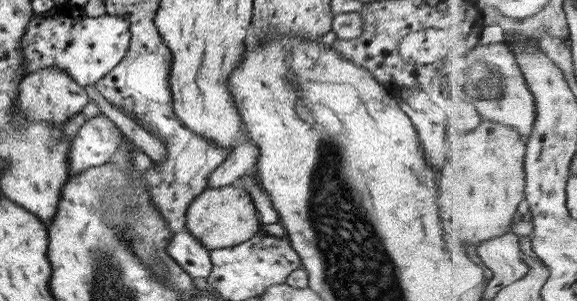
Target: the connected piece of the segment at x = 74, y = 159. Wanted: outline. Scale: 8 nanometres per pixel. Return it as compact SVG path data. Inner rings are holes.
M103 114L85 119L70 140L67 177L79 175L85 168L105 164L123 142L122 133Z

